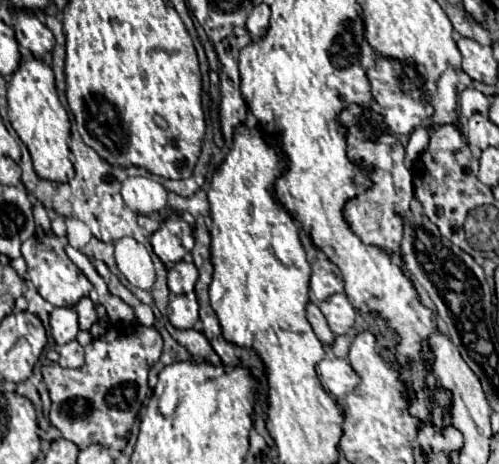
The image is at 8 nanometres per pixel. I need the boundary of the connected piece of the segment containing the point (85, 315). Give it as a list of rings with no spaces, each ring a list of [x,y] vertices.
[[[83,297],[77,305],[75,305],[75,313],[79,315],[79,329],[89,331],[93,323],[97,323],[97,309],[95,303],[89,297]]]

